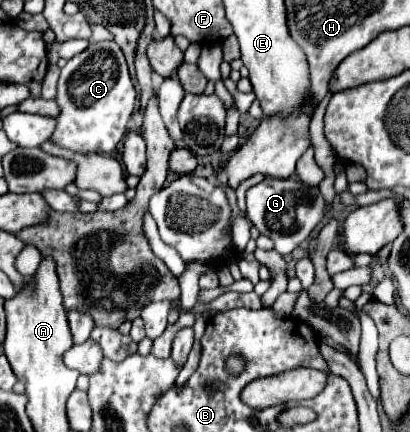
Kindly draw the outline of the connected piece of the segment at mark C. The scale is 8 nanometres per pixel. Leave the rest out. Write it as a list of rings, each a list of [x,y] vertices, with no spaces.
[[[92,43],[62,67],[56,95],[60,113],[56,117],[56,129],[50,141],[82,155],[112,153],[128,129],[134,101],[136,91],[118,43]]]

